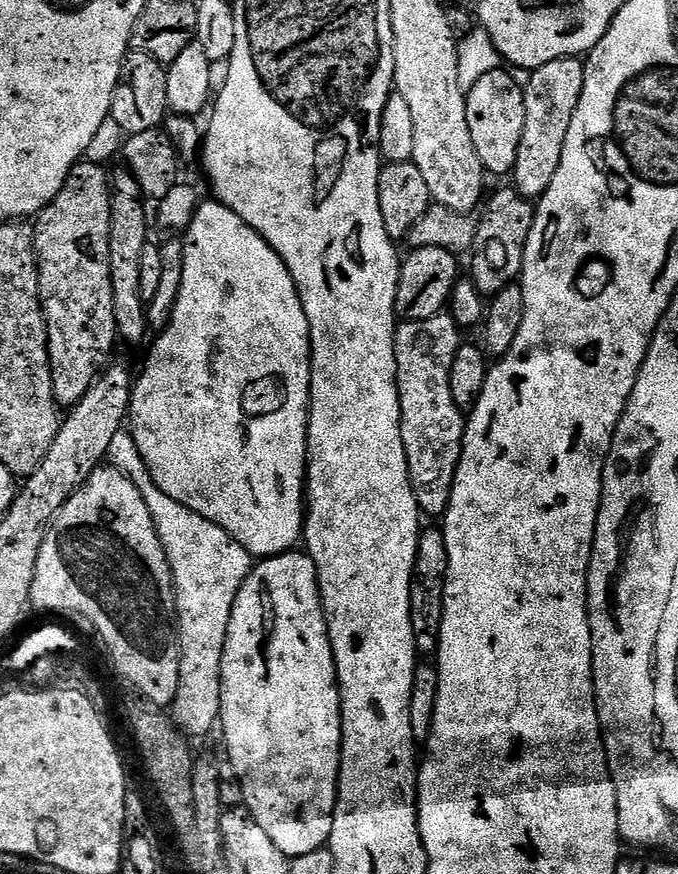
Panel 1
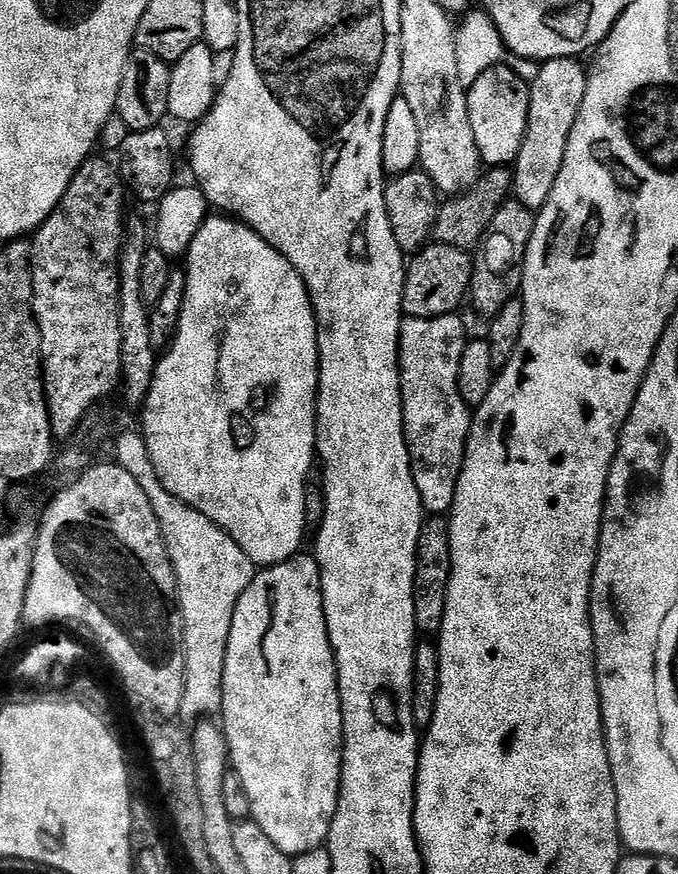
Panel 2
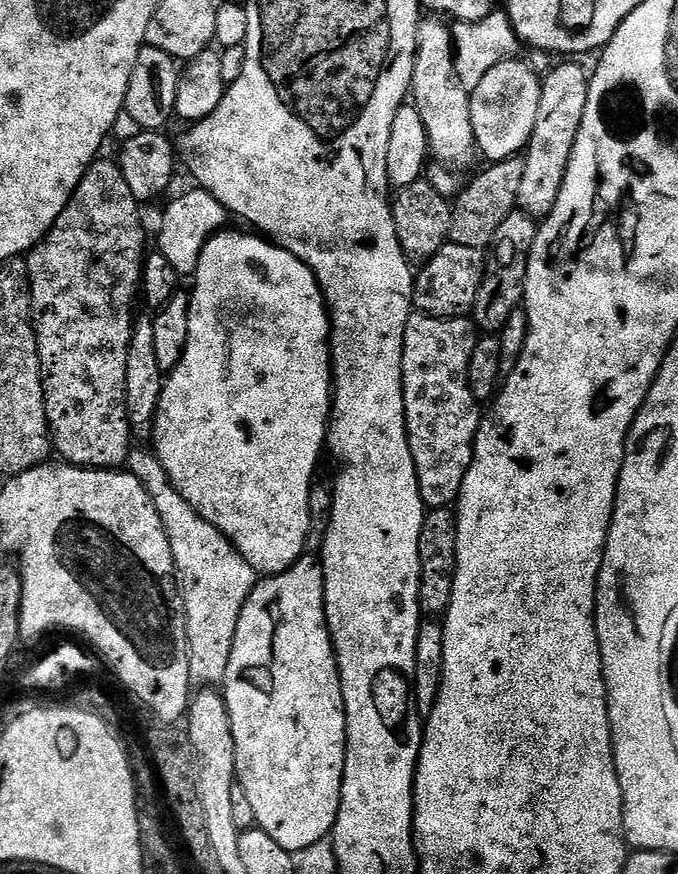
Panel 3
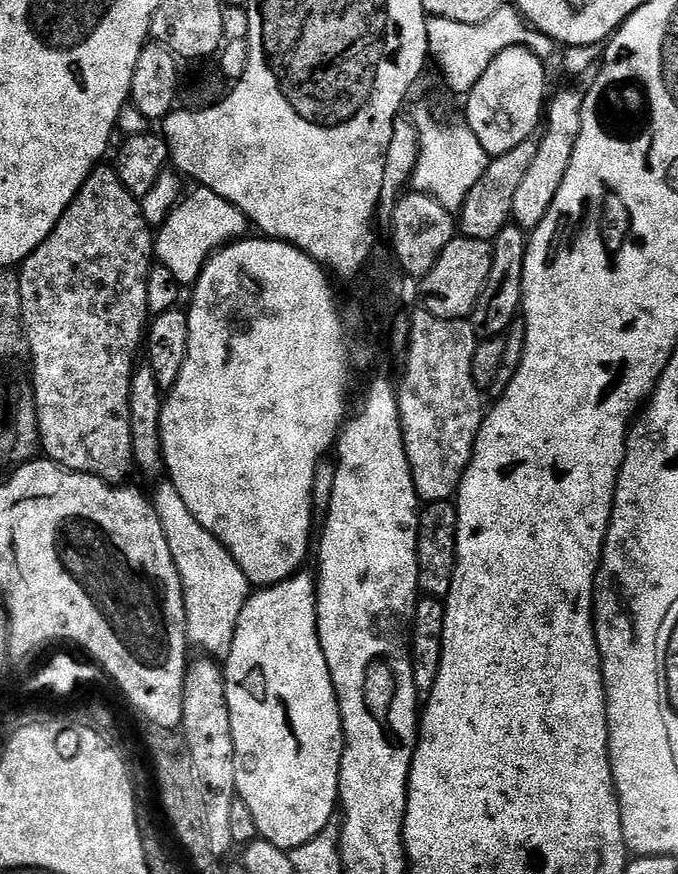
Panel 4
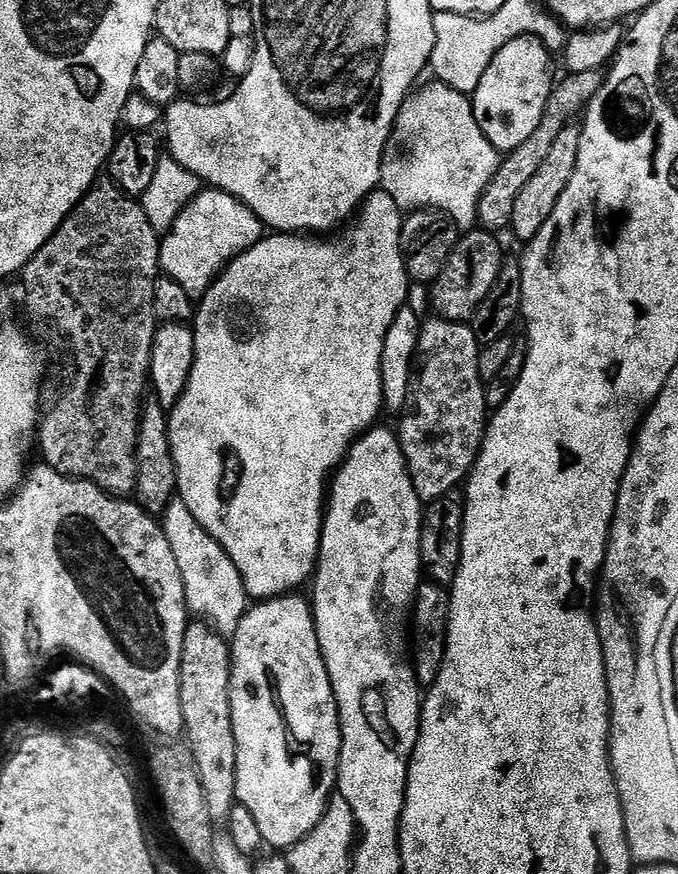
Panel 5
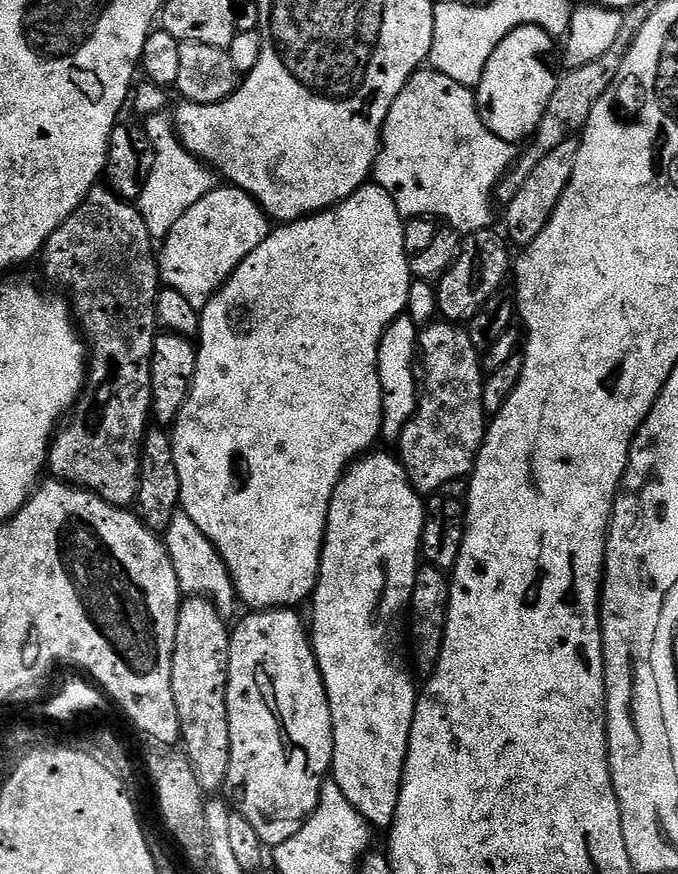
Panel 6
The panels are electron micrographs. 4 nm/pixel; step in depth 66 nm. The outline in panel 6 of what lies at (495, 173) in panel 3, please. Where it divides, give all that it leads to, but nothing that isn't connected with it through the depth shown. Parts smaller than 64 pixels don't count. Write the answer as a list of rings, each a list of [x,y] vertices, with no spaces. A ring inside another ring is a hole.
[[[642,2],[638,6],[627,9],[623,13],[622,30],[618,30],[618,38],[614,38],[614,46],[610,46],[610,50],[606,50],[606,54],[602,54],[602,58],[594,58],[594,62],[589,62],[586,66],[578,64],[569,67],[567,69],[569,72],[565,76],[563,73],[557,79],[554,98],[550,98],[550,106],[546,106],[546,114],[531,137],[530,143],[527,145],[529,148],[525,152],[519,153],[514,167],[495,190],[494,200],[497,205],[506,206],[510,202],[514,202],[514,194],[518,194],[518,190],[522,190],[526,178],[530,178],[530,174],[534,174],[538,162],[542,162],[542,158],[546,158],[546,154],[550,154],[550,150],[558,150],[558,146],[562,146],[562,142],[579,137],[583,133],[598,98],[602,98],[602,94],[606,94],[606,90],[610,90],[615,84],[620,61],[626,58],[637,34],[642,30],[646,20],[650,18],[652,9],[653,5],[648,2]]]

